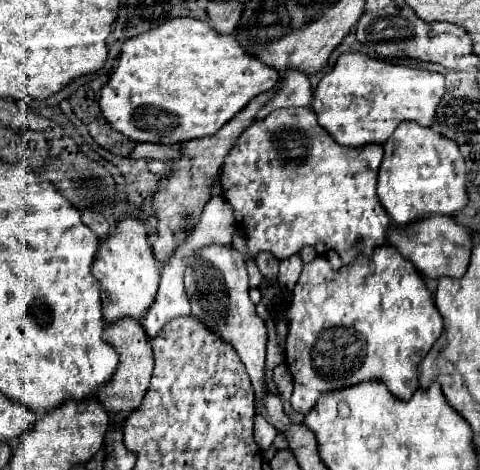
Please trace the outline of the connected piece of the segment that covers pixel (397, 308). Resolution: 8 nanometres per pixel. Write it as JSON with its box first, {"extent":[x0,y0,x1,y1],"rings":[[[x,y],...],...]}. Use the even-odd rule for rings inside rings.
{"extent":[280,245,442,413],"rings":[[[380,245],[370,257],[358,255],[352,265],[332,269],[326,255],[314,257],[304,265],[302,275],[288,303],[280,307],[288,325],[286,365],[294,375],[290,405],[298,413],[308,413],[324,391],[342,389],[368,379],[380,379],[400,399],[408,399],[418,389],[418,365],[442,333],[442,317],[432,301],[416,267],[404,259],[396,247]]]}

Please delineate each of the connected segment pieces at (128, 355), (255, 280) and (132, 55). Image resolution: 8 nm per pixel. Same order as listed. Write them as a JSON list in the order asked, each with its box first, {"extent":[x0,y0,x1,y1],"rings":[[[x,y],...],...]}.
[{"extent":[96,321,154,429],"rings":[[[120,321],[120,325],[106,325],[106,341],[120,355],[120,369],[116,371],[116,377],[112,377],[112,381],[104,385],[100,393],[96,393],[96,399],[106,411],[110,411],[110,423],[116,429],[122,429],[126,423],[126,417],[132,411],[136,411],[136,407],[144,399],[146,389],[150,385],[150,377],[154,369],[152,347],[150,347],[150,339],[144,333],[142,325],[136,325],[136,321]]]},{"extent":[247,259,263,287],"rings":[[[252,259],[247,260],[247,270],[249,274],[249,285],[250,287],[259,287],[263,281],[263,277]]]},{"extent":[100,17,276,145],"rings":[[[174,17],[156,29],[124,41],[118,65],[100,91],[100,111],[112,129],[132,141],[174,145],[180,141],[214,135],[252,97],[272,89],[276,81],[276,71],[254,57],[248,57],[232,35],[220,35],[210,23],[194,17]]]}]

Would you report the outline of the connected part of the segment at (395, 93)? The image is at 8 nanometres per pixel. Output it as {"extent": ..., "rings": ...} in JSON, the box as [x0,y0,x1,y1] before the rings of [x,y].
{"extent":[310,53,444,147],"rings":[[[342,53],[332,71],[318,81],[310,107],[336,143],[360,147],[366,143],[382,145],[394,133],[396,123],[404,119],[430,125],[442,95],[444,77],[436,71],[386,63],[364,53]]]}

